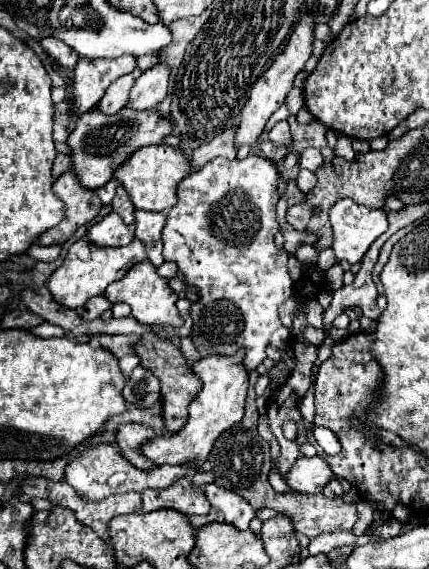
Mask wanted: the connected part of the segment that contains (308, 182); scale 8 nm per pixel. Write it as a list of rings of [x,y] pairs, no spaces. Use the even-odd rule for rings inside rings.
[[[300,170],[298,178],[296,178],[296,184],[300,186],[302,192],[310,192],[316,186],[316,174],[310,172],[310,170]]]

